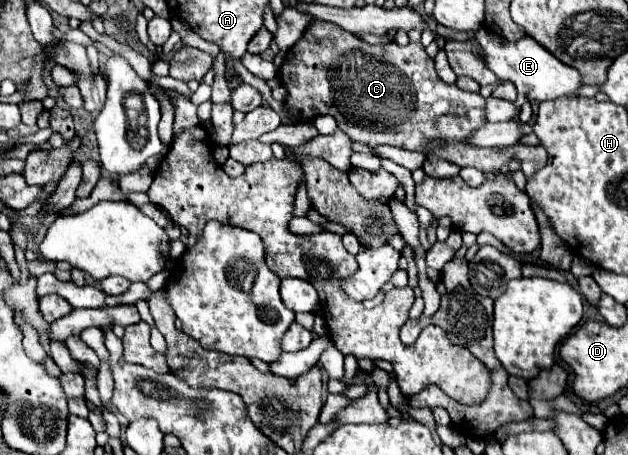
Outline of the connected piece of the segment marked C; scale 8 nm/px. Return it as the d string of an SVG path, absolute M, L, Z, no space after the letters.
M313 20L307 26L307 32L287 50L283 64L277 70L277 78L281 86L287 86L287 108L303 120L313 120L319 114L329 114L337 120L339 130L343 130L353 142L369 144L369 146L397 146L405 150L421 150L427 140L447 140L447 146L433 150L431 154L445 158L457 166L473 166L485 174L501 172L503 166L509 164L511 158L521 162L523 174L529 178L531 172L537 172L547 164L547 152L543 146L521 146L515 144L511 148L469 148L463 140L485 124L485 98L475 92L465 92L457 86L445 84L433 66L433 60L427 56L423 44L407 44L397 46L395 42L371 46L357 38L355 34L339 28L331 22Z

